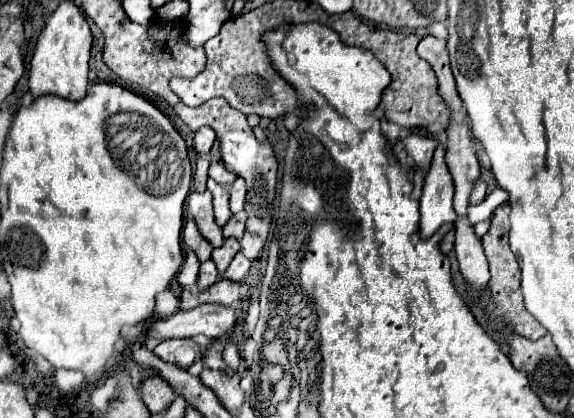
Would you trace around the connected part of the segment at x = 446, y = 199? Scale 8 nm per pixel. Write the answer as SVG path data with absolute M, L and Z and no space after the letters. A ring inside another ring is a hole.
M440 143L438 149L434 151L430 169L424 179L424 189L420 197L420 235L422 237L432 237L438 227L446 221L456 221L456 213L452 207L452 197L454 197L454 183L452 175L448 171L448 165L444 161L444 145Z

